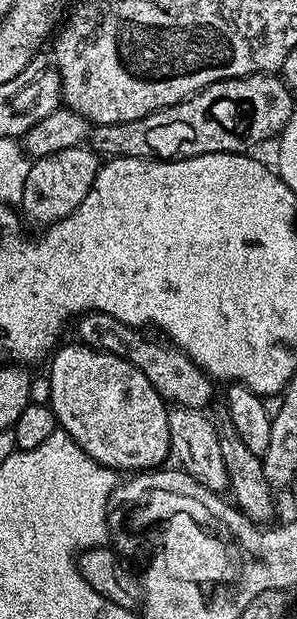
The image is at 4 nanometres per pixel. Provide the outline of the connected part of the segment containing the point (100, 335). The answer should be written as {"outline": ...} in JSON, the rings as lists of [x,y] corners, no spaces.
{"outline":[[[92,310],[78,317],[77,324],[79,324],[78,339],[82,343],[98,346],[113,353],[114,356],[126,356],[130,364],[137,366],[137,370],[141,370],[141,374],[149,378],[157,394],[162,396],[168,405],[200,410],[208,407],[206,404],[211,400],[212,379],[174,344],[164,342],[162,339],[150,340],[149,337],[139,333],[142,331],[138,327],[126,324],[124,320],[118,320],[104,312]]]}

